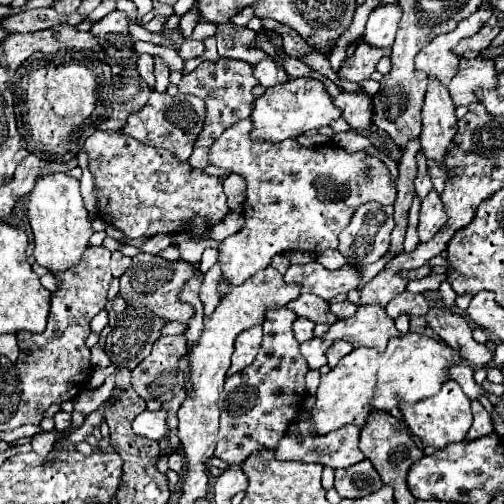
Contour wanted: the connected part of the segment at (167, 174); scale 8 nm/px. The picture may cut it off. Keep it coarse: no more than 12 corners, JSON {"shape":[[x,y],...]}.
{"shape":[[121,130],[83,150],[125,238],[219,224],[223,182]]}

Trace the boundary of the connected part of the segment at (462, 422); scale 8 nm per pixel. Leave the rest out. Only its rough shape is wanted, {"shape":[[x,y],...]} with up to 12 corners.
{"shape":[[455,380],[415,404],[399,402],[411,432],[433,448],[463,442],[469,398]]}

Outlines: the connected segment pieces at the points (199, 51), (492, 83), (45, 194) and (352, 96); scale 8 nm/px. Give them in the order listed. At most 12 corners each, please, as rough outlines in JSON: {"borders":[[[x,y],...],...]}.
{"borders":[[[188,40],[181,44],[179,57],[188,59],[202,57],[203,42]],[[461,58],[449,94],[455,106],[479,102],[475,90],[497,86],[491,58]],[[43,174],[27,196],[33,256],[49,272],[93,234],[79,180]],[[341,92],[333,102],[353,130],[371,124],[371,96]]]}

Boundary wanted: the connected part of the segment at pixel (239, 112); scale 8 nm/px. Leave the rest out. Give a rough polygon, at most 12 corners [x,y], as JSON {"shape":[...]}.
{"shape":[[207,62],[183,74],[179,92],[207,106],[195,146],[209,148],[251,116],[259,82],[251,64]]}

